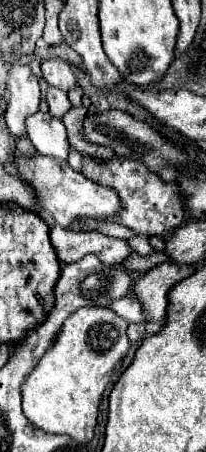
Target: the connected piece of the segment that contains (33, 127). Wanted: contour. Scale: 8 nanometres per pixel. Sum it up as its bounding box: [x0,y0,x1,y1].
[27,113,69,163]

